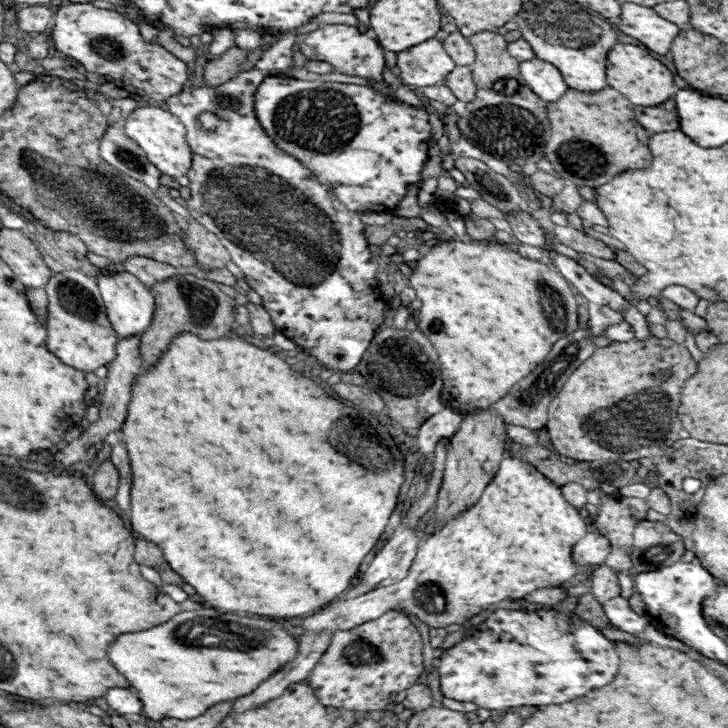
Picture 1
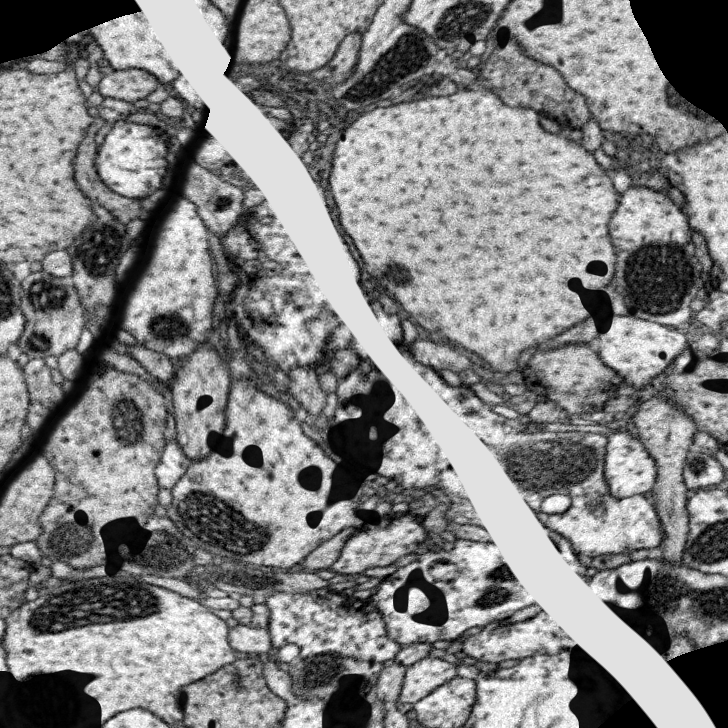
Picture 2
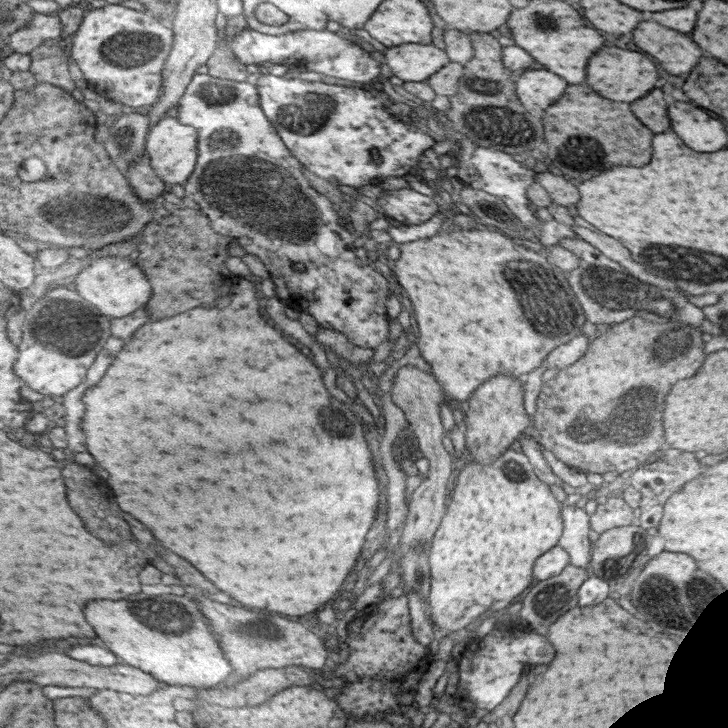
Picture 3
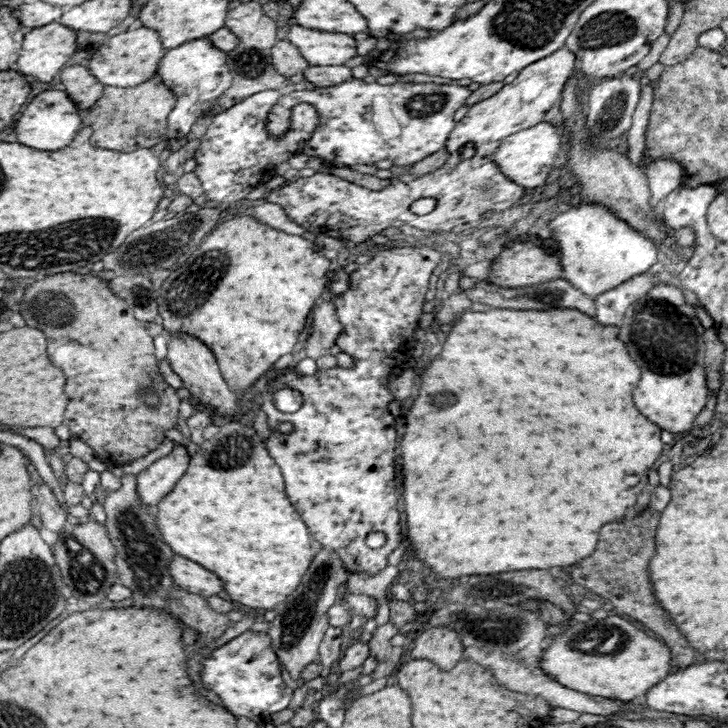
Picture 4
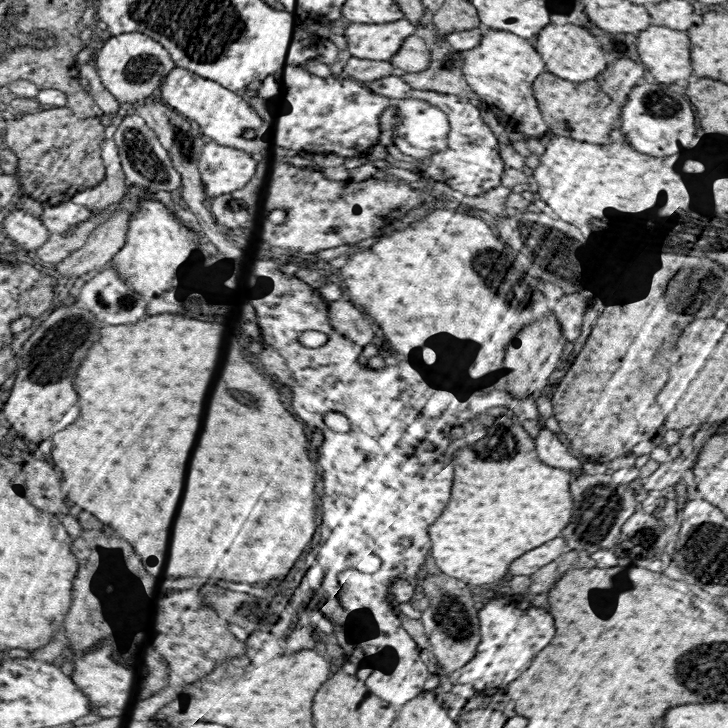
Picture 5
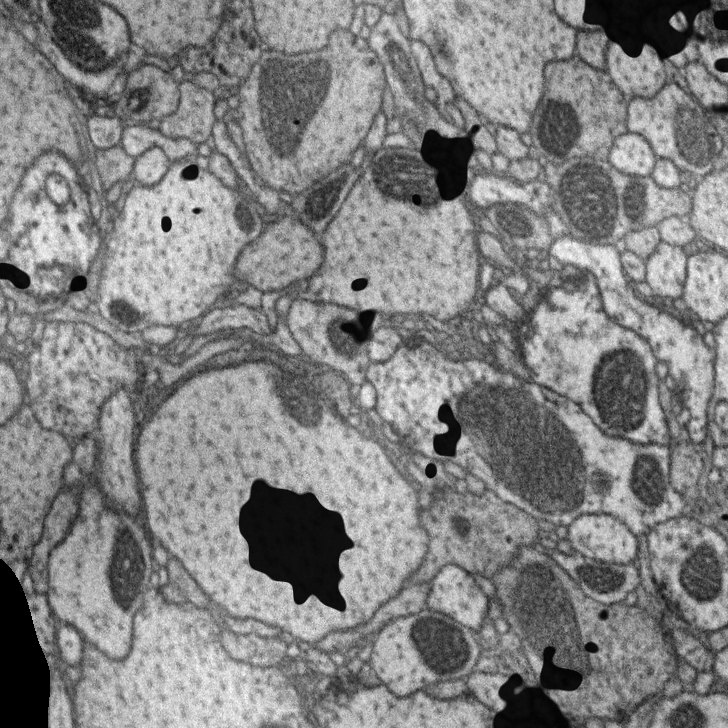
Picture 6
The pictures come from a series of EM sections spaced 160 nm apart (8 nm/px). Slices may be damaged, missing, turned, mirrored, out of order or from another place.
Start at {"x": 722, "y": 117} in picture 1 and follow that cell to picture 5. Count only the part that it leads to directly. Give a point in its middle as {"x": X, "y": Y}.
{"x": 656, "y": 122}

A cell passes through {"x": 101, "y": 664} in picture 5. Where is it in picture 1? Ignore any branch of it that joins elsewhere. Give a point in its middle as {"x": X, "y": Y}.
{"x": 176, "y": 677}

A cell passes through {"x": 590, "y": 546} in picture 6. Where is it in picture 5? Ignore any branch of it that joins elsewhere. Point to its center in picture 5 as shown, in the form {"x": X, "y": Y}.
{"x": 220, "y": 170}

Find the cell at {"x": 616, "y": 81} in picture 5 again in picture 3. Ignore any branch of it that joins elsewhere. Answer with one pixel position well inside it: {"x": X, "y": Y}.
{"x": 650, "y": 111}

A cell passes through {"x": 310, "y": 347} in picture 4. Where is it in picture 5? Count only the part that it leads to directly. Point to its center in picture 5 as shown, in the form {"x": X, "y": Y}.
{"x": 344, "y": 318}

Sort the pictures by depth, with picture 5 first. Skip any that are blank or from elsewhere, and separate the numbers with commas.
5, 4, 2, 3, 6, 1

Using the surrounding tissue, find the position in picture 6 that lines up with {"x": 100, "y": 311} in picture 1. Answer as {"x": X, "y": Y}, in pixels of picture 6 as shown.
{"x": 436, "y": 626}

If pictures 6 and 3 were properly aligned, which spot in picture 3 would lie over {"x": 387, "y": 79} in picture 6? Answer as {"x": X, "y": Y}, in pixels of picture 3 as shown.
{"x": 652, "y": 325}

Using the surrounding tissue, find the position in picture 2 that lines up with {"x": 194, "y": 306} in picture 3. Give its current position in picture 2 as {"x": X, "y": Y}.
{"x": 545, "y": 341}

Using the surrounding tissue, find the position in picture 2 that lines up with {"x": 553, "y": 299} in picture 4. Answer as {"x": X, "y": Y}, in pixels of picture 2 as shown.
{"x": 578, "y": 342}

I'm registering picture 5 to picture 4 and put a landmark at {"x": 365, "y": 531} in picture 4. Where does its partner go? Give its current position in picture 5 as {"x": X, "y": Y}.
{"x": 363, "y": 546}

